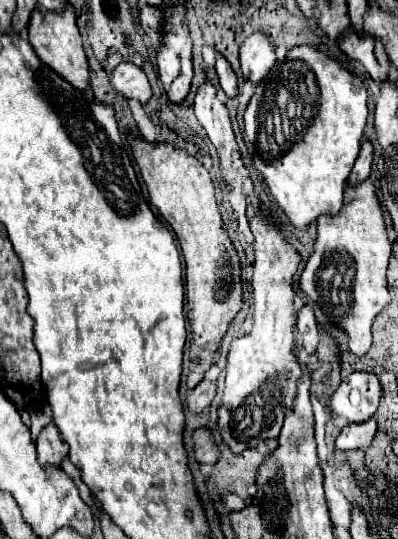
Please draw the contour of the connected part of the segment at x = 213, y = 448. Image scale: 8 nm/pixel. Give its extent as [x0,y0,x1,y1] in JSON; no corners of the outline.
[193,428,219,464]

